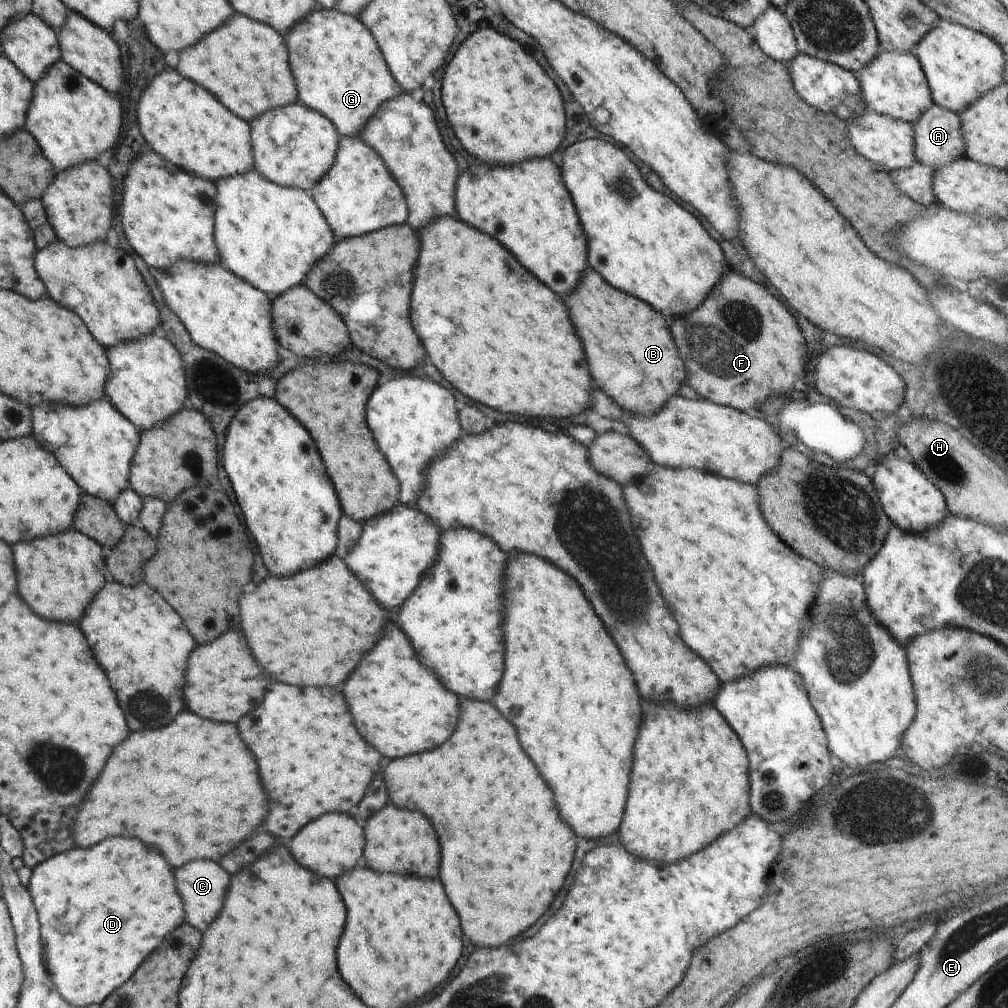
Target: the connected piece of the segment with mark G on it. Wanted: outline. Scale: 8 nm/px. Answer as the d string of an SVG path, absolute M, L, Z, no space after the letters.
M319 6L296 23L284 38L289 52L291 71L295 76L299 102L328 118L340 137L360 136L360 132L375 116L380 105L397 99L404 92L394 80L372 33L356 17Z

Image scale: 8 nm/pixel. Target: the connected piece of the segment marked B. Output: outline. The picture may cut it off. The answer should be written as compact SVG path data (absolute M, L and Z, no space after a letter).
M590 266L575 292L567 296L566 306L584 342L596 386L624 412L644 418L659 413L669 399L678 395L678 388L687 378L664 318L643 300L612 288Z

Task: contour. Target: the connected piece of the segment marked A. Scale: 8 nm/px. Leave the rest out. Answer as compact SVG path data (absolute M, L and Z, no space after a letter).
M932 105L913 129L916 161L938 169L966 156L961 120L955 112Z

